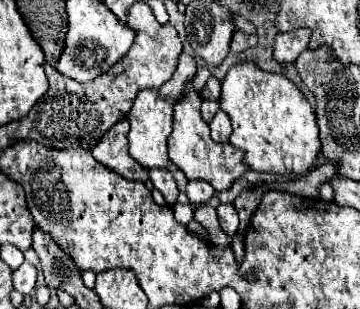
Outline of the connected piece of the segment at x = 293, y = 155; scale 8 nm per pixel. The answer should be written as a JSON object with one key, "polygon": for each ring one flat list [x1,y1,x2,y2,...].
{"polygon":[[240,61,226,73,222,81,222,97,220,109,228,113,232,121,232,135,230,143,238,149,244,149,244,161,254,171,268,171,268,173,302,173,306,171,320,151,318,139,318,125,314,109,310,107,308,99,302,91,282,73,268,73,262,71,254,61]]}

